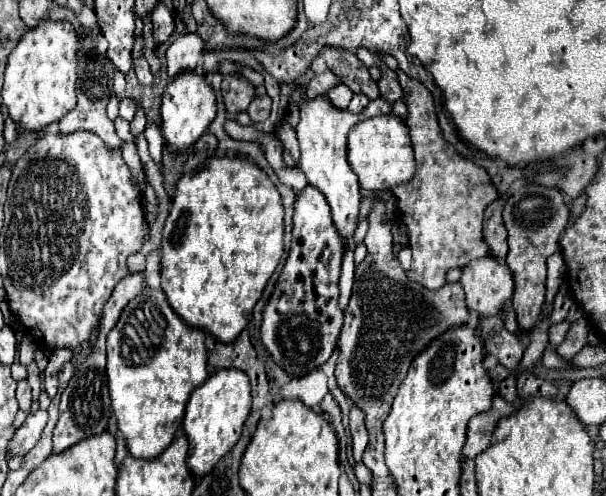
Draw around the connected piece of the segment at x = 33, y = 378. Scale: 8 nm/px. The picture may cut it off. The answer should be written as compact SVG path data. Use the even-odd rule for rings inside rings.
M30 363L30 367L28 367L26 381L32 387L32 401L36 401L38 395L40 395L40 391L42 391L42 377L40 377L40 371L38 371L38 367L34 363Z

